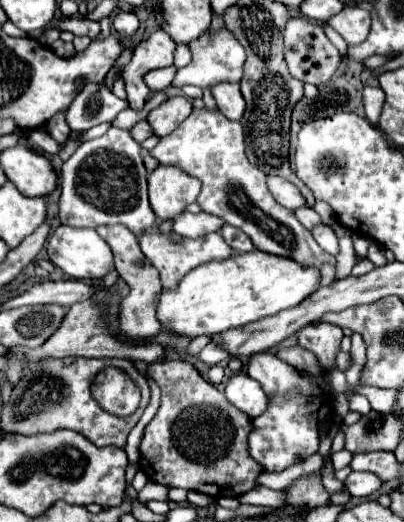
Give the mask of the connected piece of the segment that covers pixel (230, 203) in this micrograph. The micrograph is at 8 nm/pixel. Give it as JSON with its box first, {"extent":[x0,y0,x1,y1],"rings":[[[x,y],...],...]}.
{"extent":[150,108,336,286],"rings":[[[194,108],[172,134],[160,138],[160,142],[150,150],[150,156],[154,156],[162,166],[176,166],[188,176],[198,178],[202,182],[202,192],[198,196],[200,208],[244,230],[260,252],[292,258],[302,266],[318,268],[320,286],[328,286],[336,280],[336,258],[324,254],[310,230],[306,230],[288,208],[272,198],[266,186],[266,174],[248,162],[240,122],[224,118],[220,110]]]}

